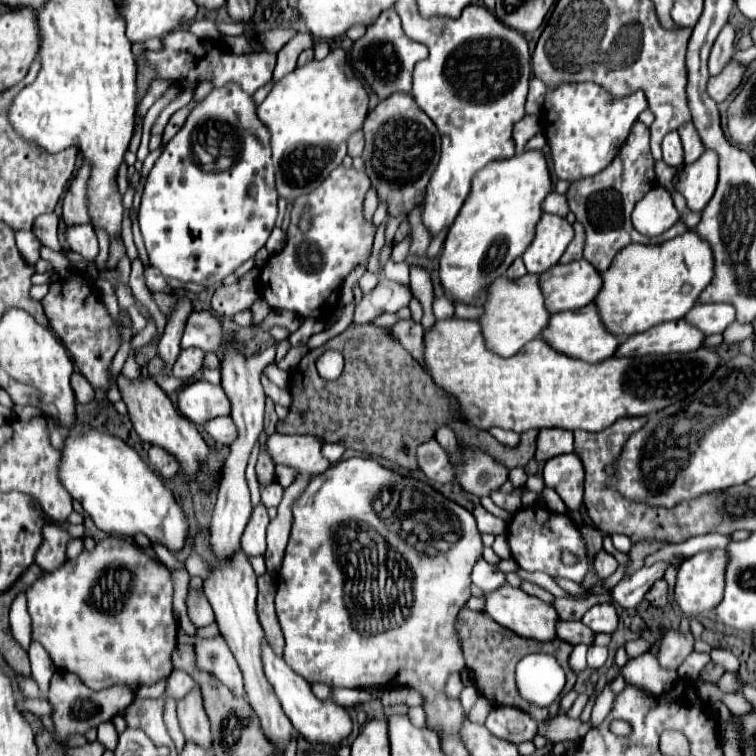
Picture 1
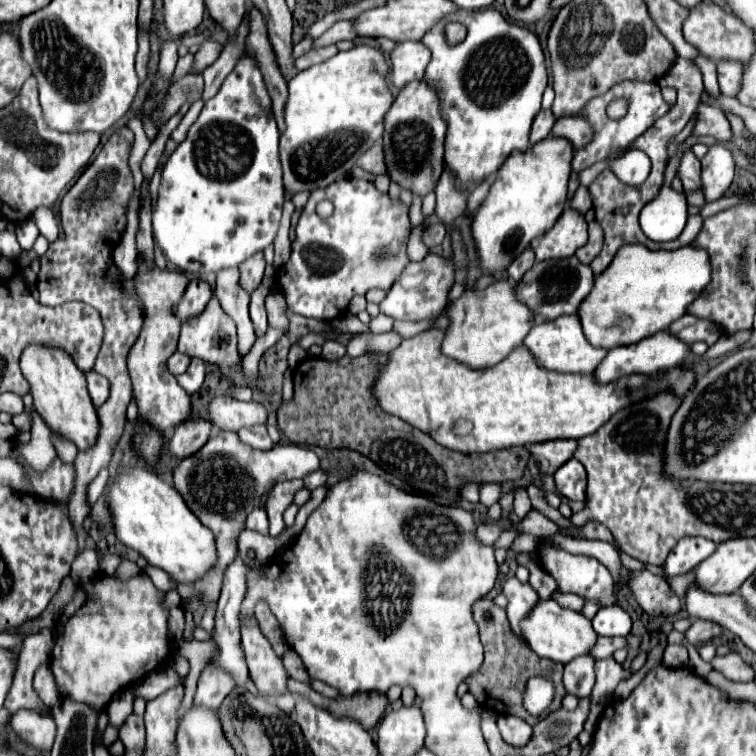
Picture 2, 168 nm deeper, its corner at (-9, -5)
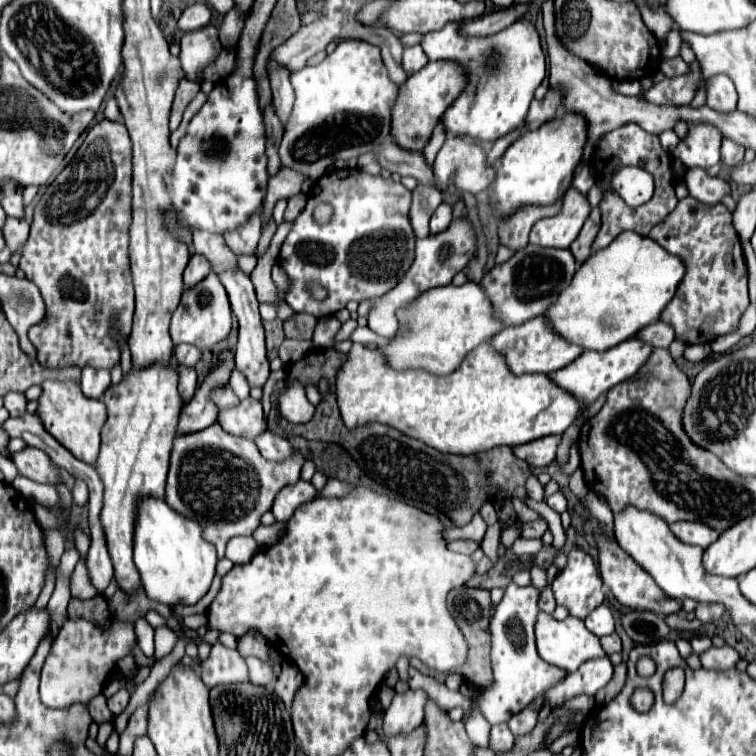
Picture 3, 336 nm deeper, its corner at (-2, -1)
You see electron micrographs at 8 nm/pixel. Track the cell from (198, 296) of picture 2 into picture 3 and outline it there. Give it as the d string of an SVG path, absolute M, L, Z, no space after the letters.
M191 254L189 258L189 264L185 268L185 274L183 274L183 280L185 280L185 286L195 286L197 282L201 282L207 274L211 272L211 264L207 262L207 258L203 254Z

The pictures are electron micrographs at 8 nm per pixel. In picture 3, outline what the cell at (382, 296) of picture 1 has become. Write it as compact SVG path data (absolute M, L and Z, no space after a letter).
M465 216L457 218L445 232L431 234L427 238L417 240L417 250L415 250L415 262L413 262L413 266L407 270L407 274L403 276L403 280L391 292L387 292L385 296L379 298L377 306L367 316L367 322L369 322L367 326L375 334L391 338L397 332L397 316L395 316L395 312L401 306L405 306L407 302L411 302L413 298L417 298L425 290L435 288L435 286L451 284L455 272L461 272L471 262L471 258L475 254L475 248L477 248L477 236L473 232L473 224Z

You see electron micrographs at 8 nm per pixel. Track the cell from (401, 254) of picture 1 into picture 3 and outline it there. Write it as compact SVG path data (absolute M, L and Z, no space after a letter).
M443 202L443 204L435 210L435 214L431 216L431 234L443 232L443 230L451 224L451 220L453 220L453 206L449 206L449 204Z

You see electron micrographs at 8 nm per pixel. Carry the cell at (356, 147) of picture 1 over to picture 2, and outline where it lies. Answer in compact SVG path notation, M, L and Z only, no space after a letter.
M376 142L368 152L364 152L364 156L360 156L358 166L372 172L372 174L384 174L386 166L384 166L384 152L382 152L382 144Z

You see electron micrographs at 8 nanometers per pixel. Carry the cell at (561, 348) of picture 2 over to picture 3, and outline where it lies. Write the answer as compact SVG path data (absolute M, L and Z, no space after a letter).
M537 316L537 318L533 318L521 326L505 326L501 332L497 332L497 336L493 336L493 340L489 344L499 354L503 354L505 364L509 366L509 370L513 374L535 374L535 372L549 374L549 372L555 372L559 368L565 368L583 352L583 348L569 344L559 334L555 334L547 326L543 316Z

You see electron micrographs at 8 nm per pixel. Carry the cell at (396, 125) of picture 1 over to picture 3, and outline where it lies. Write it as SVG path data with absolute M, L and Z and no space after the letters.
M453 60L429 62L423 70L409 76L409 80L399 88L399 98L393 106L391 134L395 142L407 150L423 150L431 138L437 120L461 94L461 88L465 88L465 76L461 76L461 64L453 64Z

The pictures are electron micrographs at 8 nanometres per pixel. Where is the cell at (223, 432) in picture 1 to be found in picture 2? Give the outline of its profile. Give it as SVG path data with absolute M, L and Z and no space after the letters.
M262 424L238 430L238 438L240 438L240 442L244 442L256 450L270 450L274 444L266 432L266 426L262 426Z

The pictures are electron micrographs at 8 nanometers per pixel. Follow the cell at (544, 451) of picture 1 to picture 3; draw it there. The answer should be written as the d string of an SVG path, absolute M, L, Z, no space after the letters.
M543 436L539 440L529 442L529 444L515 446L513 454L531 466L543 468L555 460L555 452L557 452L559 442L561 442L561 436Z

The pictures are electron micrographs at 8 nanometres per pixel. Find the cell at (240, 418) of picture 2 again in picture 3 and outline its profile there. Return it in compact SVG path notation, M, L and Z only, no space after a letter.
M245 398L239 406L219 410L219 424L235 436L243 436L249 440L255 440L257 436L265 434L269 430L267 416L263 412L263 406L259 400Z

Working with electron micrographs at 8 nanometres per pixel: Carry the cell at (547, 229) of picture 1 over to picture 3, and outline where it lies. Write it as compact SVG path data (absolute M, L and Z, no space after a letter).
M571 186L563 196L559 214L537 220L529 234L529 242L547 248L569 248L581 232L581 226L587 220L589 212L591 206L587 202L587 196Z

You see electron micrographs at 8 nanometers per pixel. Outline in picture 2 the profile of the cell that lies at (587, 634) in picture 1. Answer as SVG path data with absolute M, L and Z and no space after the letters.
M598 636L598 640L596 640L596 644L592 646L590 654L592 654L596 660L600 660L600 658L612 656L614 650L624 648L624 646L626 646L626 638L604 638L604 636Z

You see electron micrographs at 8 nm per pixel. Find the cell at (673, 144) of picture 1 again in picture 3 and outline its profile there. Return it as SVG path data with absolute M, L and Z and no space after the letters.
M691 168L685 174L685 184L689 188L689 194L697 198L703 204L719 204L723 196L731 194L731 186L723 178L709 176L703 168Z

